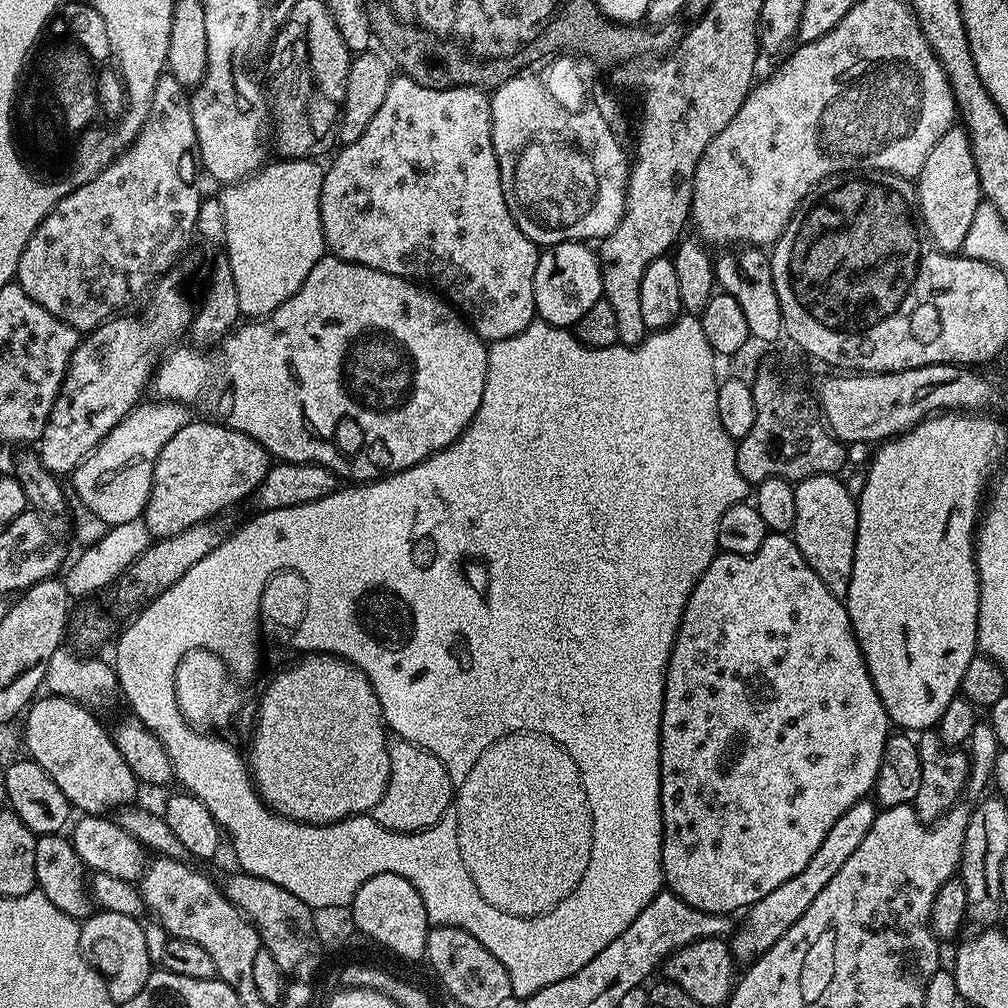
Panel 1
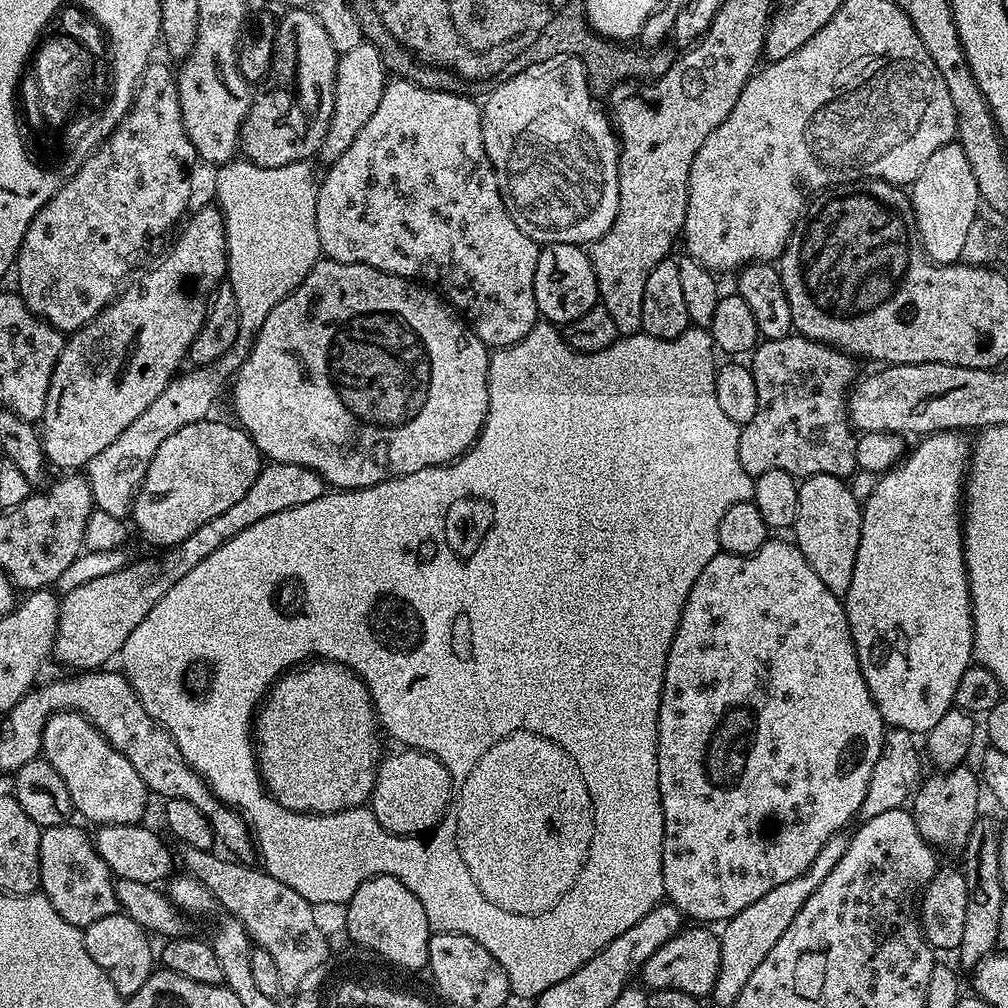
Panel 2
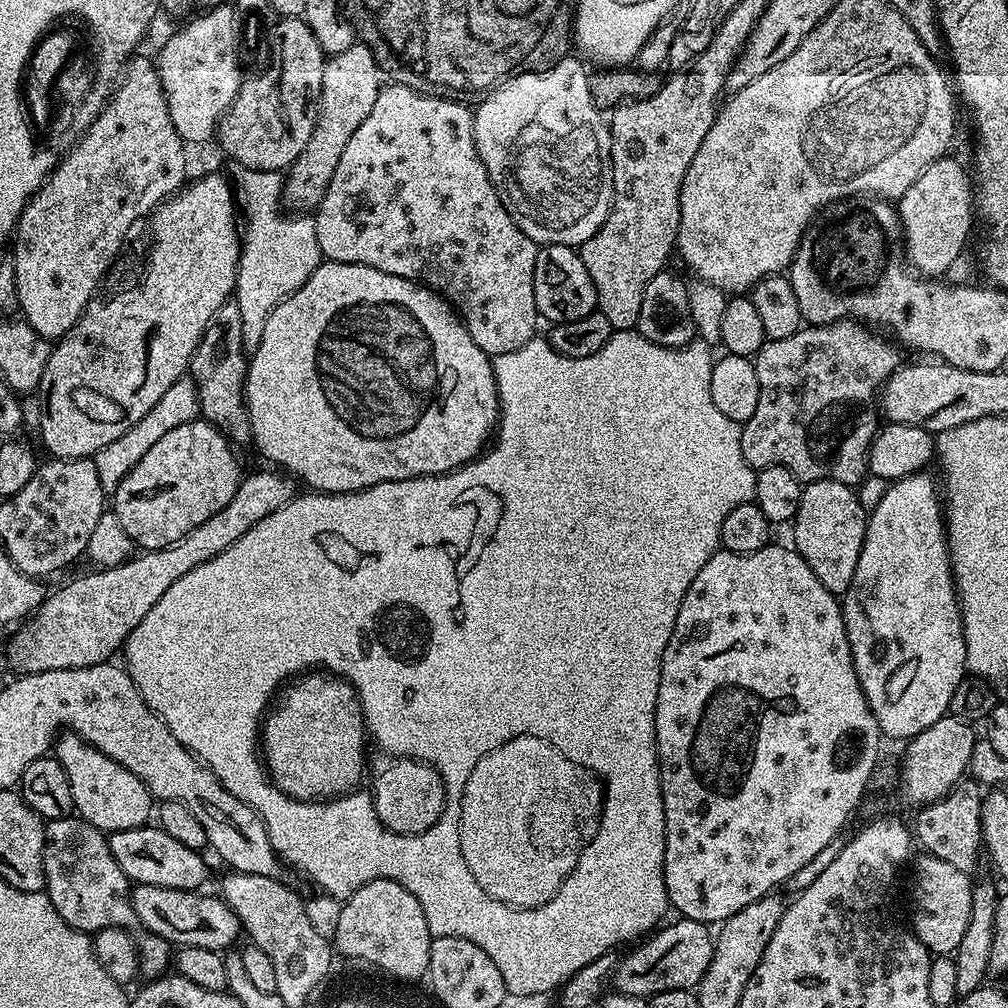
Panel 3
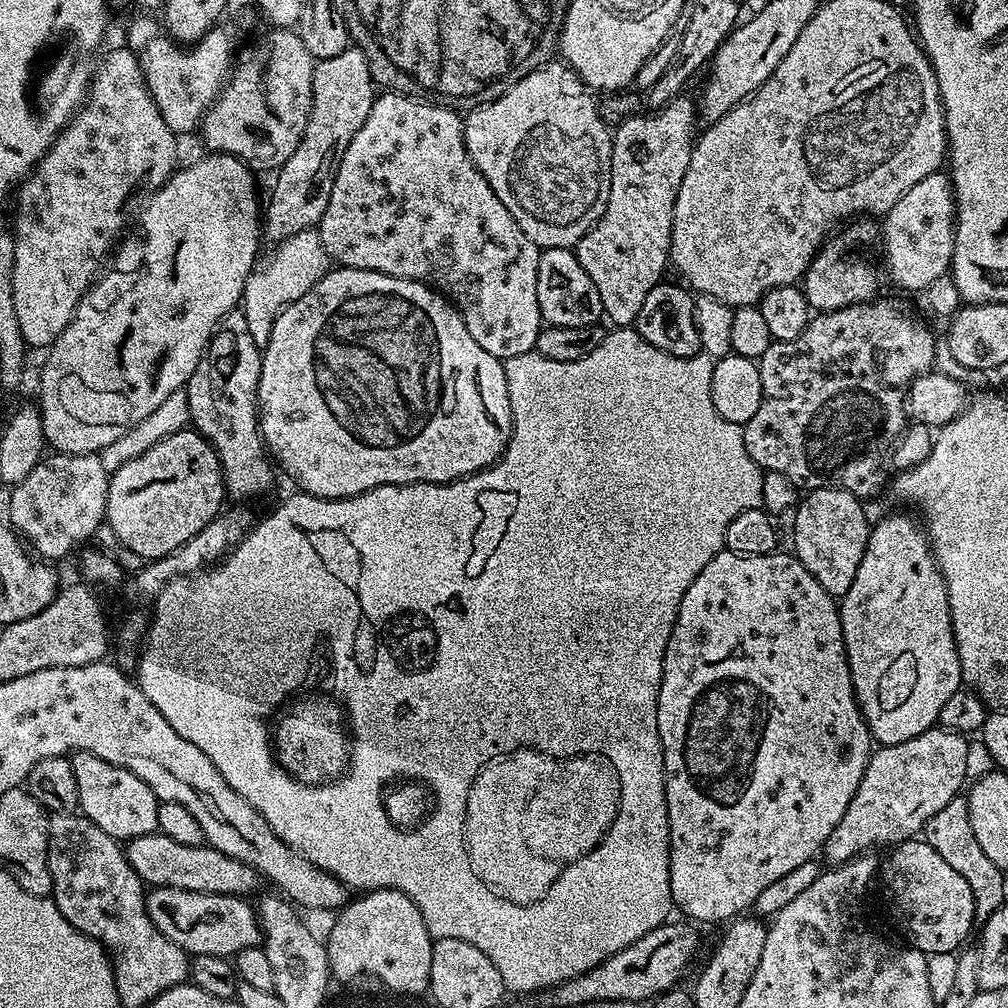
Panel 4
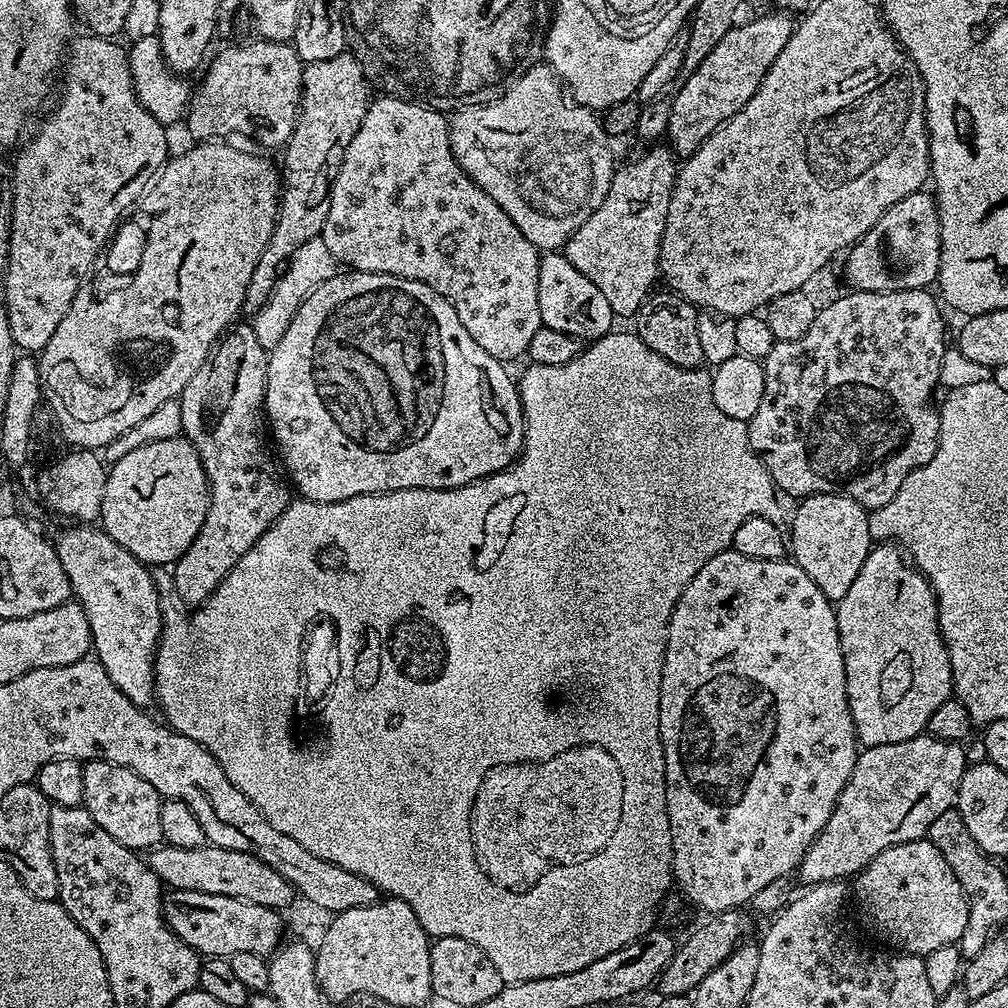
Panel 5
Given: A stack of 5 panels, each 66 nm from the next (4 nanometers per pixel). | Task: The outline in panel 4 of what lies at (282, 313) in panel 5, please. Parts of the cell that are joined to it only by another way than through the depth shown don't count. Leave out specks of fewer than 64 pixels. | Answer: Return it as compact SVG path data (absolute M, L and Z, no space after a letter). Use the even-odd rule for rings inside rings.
M319 231L294 234L279 241L268 257L261 259L248 275L242 297L242 310L246 314L246 326L250 326L250 338L261 349L270 342L276 313L287 304L293 304L306 290L310 290L330 270L330 261L320 241Z

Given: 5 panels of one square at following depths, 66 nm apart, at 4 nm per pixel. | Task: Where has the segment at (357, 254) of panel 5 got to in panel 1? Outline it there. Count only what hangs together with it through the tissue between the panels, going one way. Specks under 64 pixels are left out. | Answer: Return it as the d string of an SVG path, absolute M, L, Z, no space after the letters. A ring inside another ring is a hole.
M393 75L386 90L386 99L382 102L382 106L378 106L378 114L370 118L370 126L362 130L362 138L358 138L358 142L343 145L332 158L332 165L330 163L327 165L320 189L322 240L331 255L340 260L347 260L349 264L361 264L367 268L382 270L386 274L401 276L403 280L428 282L424 280L432 279L448 303L472 325L481 340L485 342L514 338L514 334L522 334L522 330L526 330L526 326L530 326L533 320L537 319L534 274L540 261L541 249L530 237L522 234L508 208L508 197L504 195L500 167L492 141L492 102L481 89L427 88L414 82L409 76Z

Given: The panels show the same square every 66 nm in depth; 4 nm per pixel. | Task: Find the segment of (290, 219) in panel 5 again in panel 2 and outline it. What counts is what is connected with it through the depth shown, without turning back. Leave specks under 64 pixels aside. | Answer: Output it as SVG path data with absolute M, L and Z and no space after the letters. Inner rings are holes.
M362 42L354 46L354 50L339 53L334 82L334 110L330 118L330 126L326 130L326 138L318 153L319 159L325 160L325 165L330 166L335 160L342 158L346 150L350 150L350 142L358 138L358 130L362 130L362 126L370 122L370 114L378 110L378 102L382 102L385 83L384 59L373 44Z

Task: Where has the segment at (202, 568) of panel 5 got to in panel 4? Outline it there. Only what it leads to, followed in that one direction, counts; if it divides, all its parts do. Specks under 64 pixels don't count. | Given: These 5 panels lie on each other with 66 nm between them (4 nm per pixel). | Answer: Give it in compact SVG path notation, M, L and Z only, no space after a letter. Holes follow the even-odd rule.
M232 308L216 324L216 332L186 385L190 424L210 442L224 471L227 495L240 502L252 502L272 484L272 464L260 435L256 387L260 381L262 349L250 338L246 314Z

